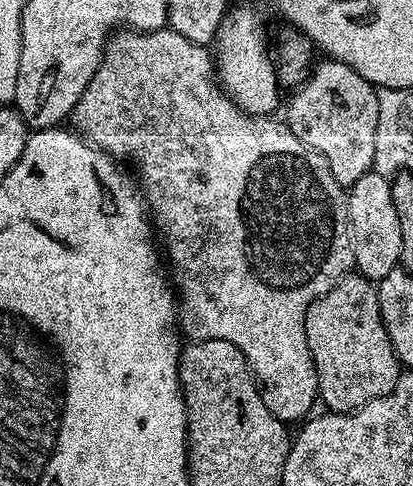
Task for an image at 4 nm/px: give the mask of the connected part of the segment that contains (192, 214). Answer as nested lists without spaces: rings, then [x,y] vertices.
[[[124,29],[113,34],[109,38],[108,46],[104,48],[104,59],[100,62],[98,73],[94,73],[90,85],[86,85],[86,93],[82,93],[82,97],[78,97],[78,105],[74,105],[70,123],[92,146],[99,147],[117,161],[129,159],[132,162],[131,170],[154,216],[158,231],[160,226],[159,234],[162,236],[167,266],[168,263],[172,266],[170,279],[178,296],[178,326],[181,332],[192,341],[217,339],[230,341],[230,345],[237,347],[246,357],[253,375],[262,384],[263,397],[268,403],[268,408],[285,425],[292,425],[295,419],[303,420],[311,416],[312,406],[317,406],[320,390],[316,380],[314,361],[308,351],[308,342],[304,339],[306,313],[313,301],[322,297],[330,289],[334,289],[336,282],[349,274],[354,267],[352,238],[348,228],[346,191],[338,181],[334,181],[334,173],[330,173],[330,165],[326,165],[326,161],[318,153],[309,151],[306,145],[302,145],[302,141],[298,141],[298,137],[294,137],[294,133],[288,128],[287,122],[280,120],[279,123],[276,117],[248,115],[241,107],[238,107],[218,82],[213,52],[207,46],[190,41],[182,37],[182,33],[171,29],[158,31]]]

